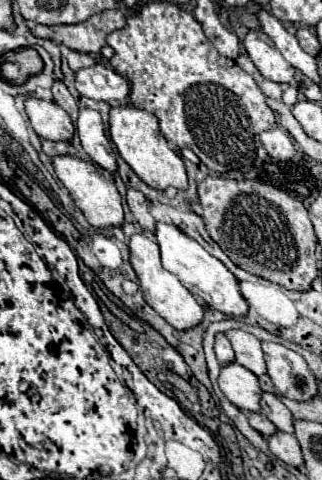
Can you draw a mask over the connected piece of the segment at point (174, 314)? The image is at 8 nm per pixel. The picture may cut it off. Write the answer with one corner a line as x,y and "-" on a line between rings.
131,235
129,251
131,251
129,261
131,261
133,271
139,277
139,287
141,287
145,303
149,307
153,307
169,325
173,325
179,331
199,325
203,319
203,307
193,299
193,295
181,285
181,281
173,273
169,273
161,267
159,247
155,247
155,241
151,241
145,235

